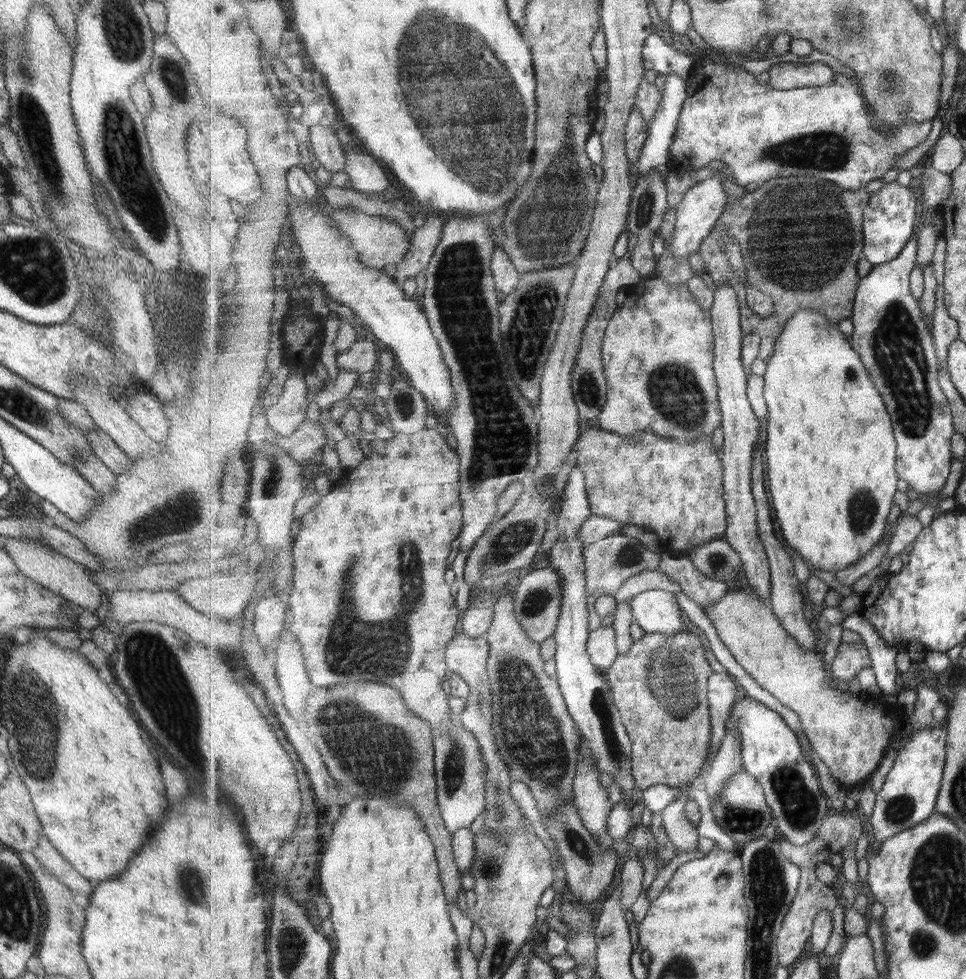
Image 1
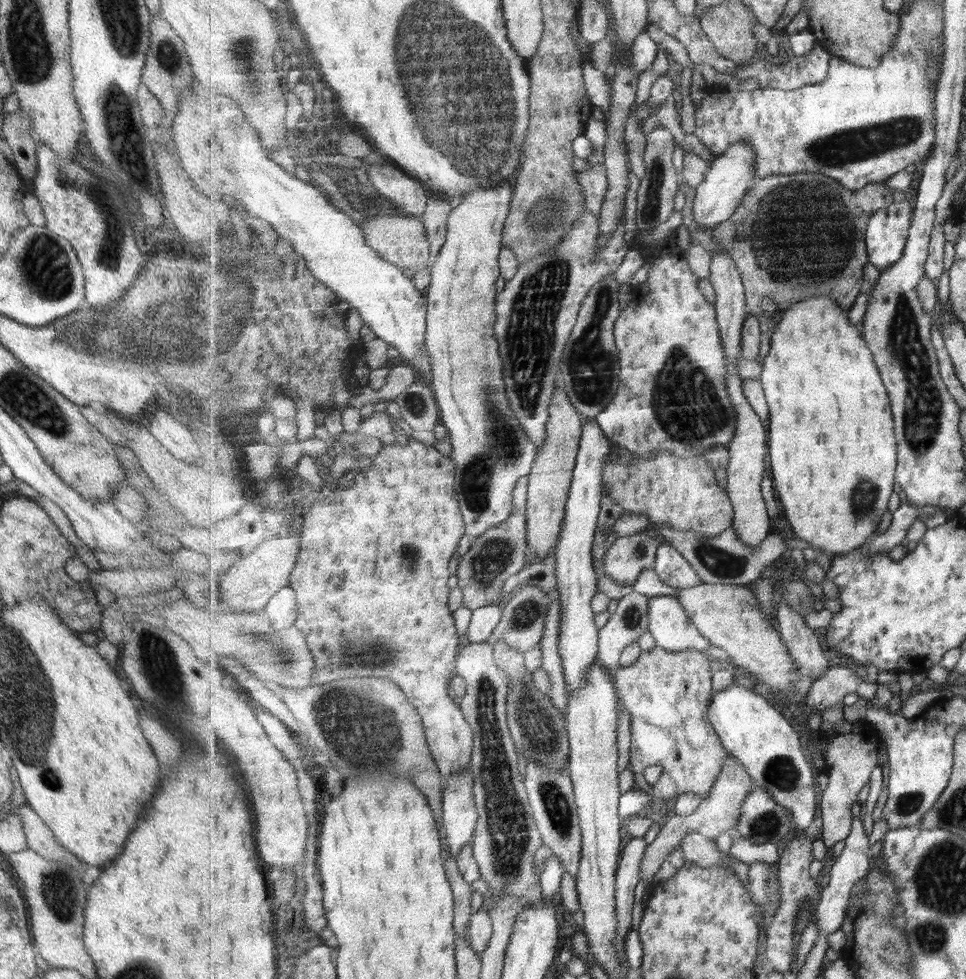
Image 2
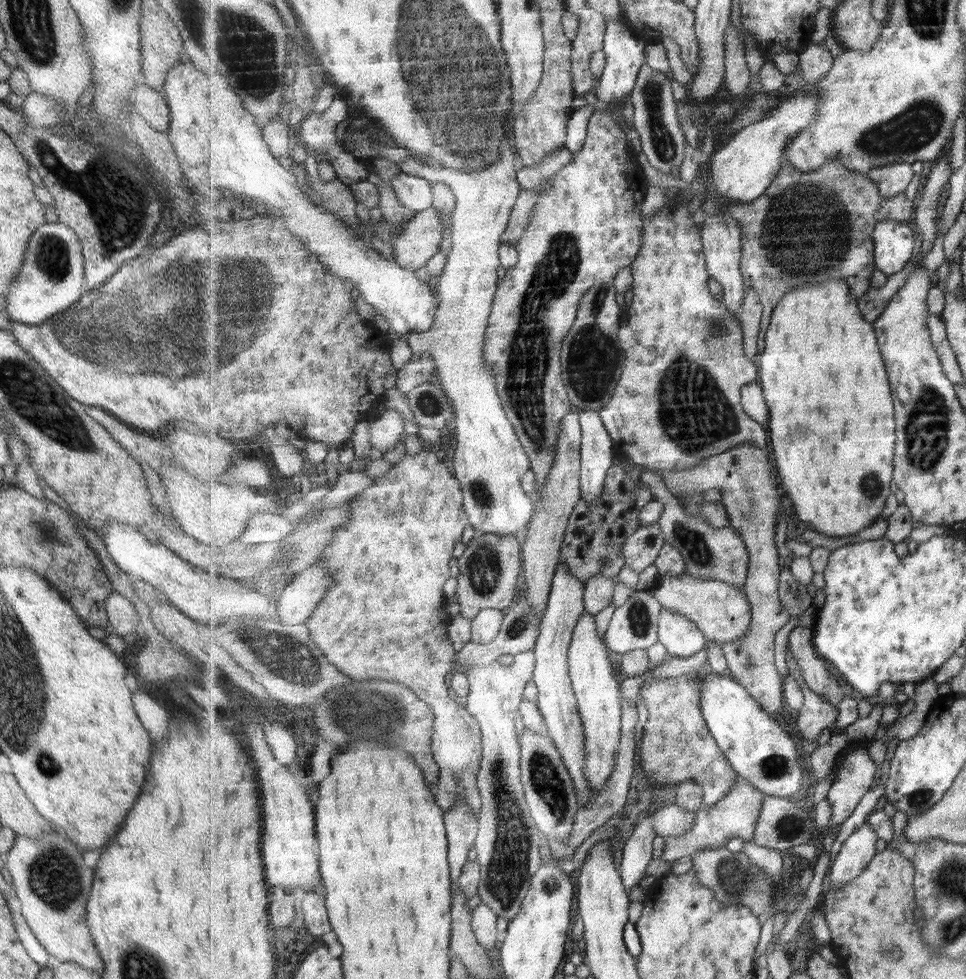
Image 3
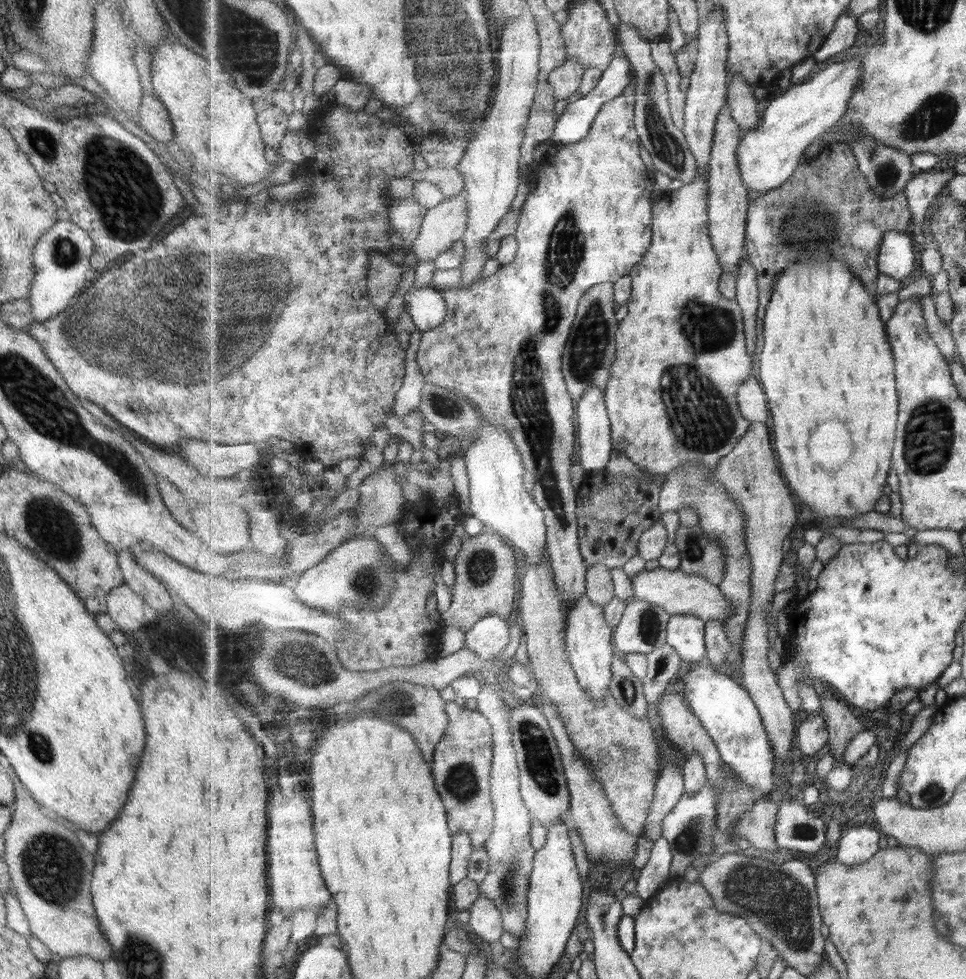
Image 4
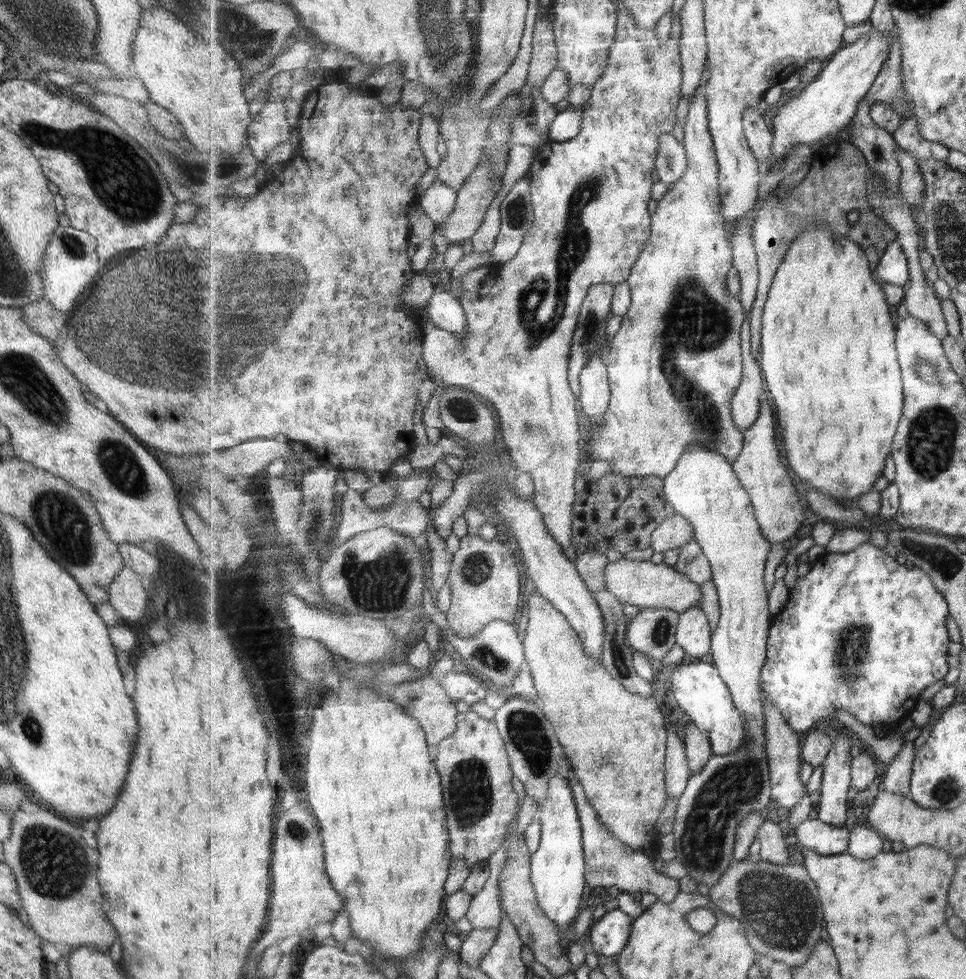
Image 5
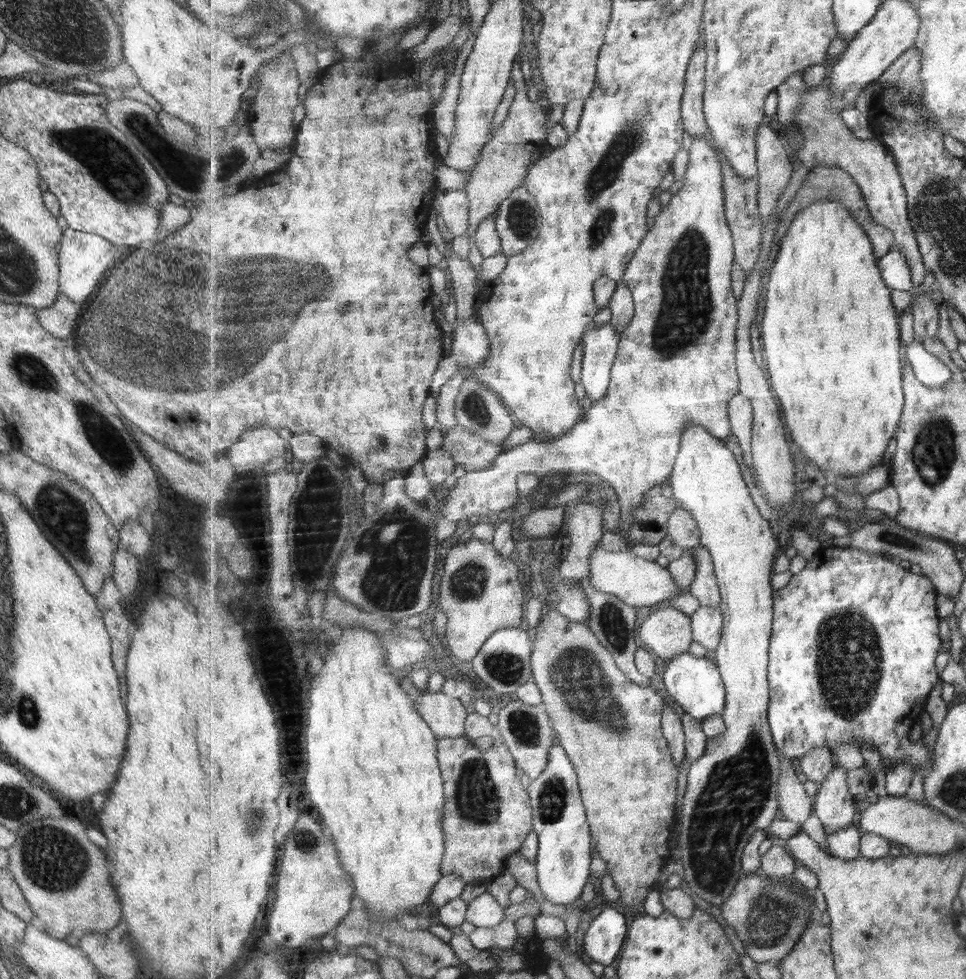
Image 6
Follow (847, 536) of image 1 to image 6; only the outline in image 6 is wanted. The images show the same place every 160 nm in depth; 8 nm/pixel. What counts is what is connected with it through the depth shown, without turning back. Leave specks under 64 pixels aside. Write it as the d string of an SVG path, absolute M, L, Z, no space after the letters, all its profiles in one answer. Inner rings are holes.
M821 201L801 210L792 222L792 228L789 230L789 234L785 236L770 269L765 311L761 320L763 325L762 339L764 340L767 364L769 364L769 374L771 374L771 376L769 374L767 376L773 380L771 382L772 390L779 400L781 410L783 410L785 424L790 429L792 438L799 444L806 460L809 458L809 461L817 464L822 472L830 478L841 475L859 477L869 468L873 468L877 464L881 465L885 450L897 432L897 426L901 420L901 410L903 410L906 401L904 366L901 365L905 345L901 341L901 330L899 329L900 314L893 304L892 290L881 274L879 260L876 257L871 240L859 224L860 222L851 215L851 212L841 202Z

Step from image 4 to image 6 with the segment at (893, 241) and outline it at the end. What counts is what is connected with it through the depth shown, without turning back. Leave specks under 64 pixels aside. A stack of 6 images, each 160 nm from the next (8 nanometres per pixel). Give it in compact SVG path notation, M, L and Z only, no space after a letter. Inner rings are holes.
M893 248L888 255L879 259L881 274L891 290L912 291L914 280L907 257L899 249Z

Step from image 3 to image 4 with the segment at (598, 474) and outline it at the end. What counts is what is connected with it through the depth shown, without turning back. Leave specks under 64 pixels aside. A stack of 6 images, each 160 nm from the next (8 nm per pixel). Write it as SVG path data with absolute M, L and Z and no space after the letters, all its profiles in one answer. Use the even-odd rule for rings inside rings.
M595 385L589 387L578 401L579 461L589 473L602 472L609 464L613 450L612 424L605 395Z

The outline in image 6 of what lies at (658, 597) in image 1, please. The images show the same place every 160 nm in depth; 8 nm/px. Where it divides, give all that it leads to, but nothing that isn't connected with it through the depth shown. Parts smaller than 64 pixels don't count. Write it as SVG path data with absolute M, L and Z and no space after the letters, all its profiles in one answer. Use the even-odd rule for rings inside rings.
M699 606L691 618L695 642L715 651L724 634L724 612L720 608Z

